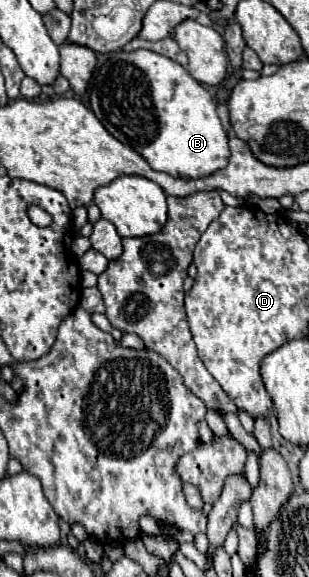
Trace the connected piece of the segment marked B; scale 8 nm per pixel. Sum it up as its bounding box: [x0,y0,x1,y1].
[90,50,228,180]

